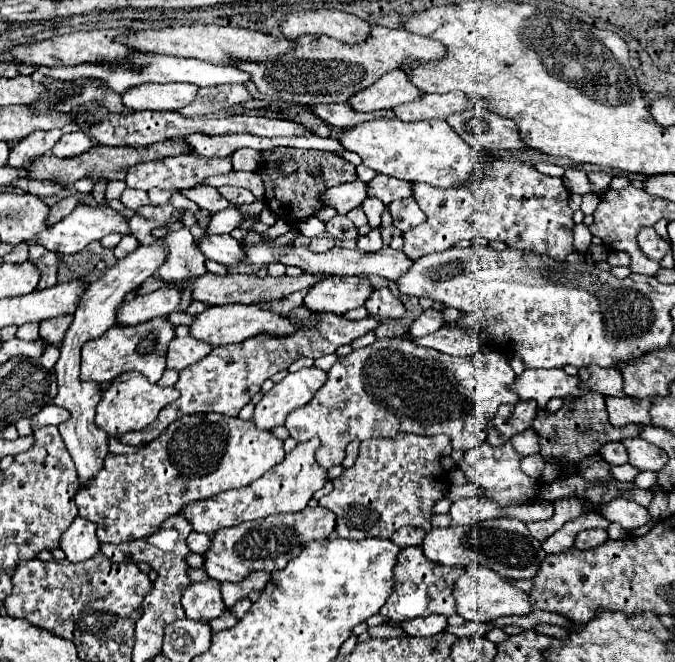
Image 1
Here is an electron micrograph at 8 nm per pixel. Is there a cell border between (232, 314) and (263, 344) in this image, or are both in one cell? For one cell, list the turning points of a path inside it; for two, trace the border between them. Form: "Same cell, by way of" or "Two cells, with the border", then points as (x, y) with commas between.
Two cells, with the border (213, 348), (222, 345), (238, 344), (264, 333), (275, 335), (276, 337), (294, 334), (295, 324), (286, 315)

